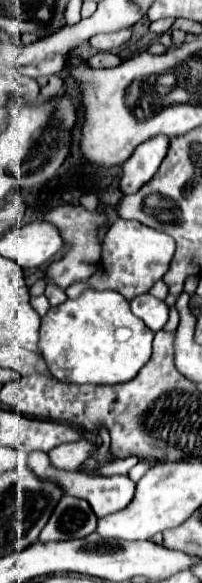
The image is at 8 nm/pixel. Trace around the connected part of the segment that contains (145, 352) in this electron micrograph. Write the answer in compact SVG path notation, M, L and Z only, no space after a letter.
M87 289L77 299L51 307L43 317L41 353L49 373L65 383L117 385L131 381L151 357L153 331L129 313L129 301L117 291Z

